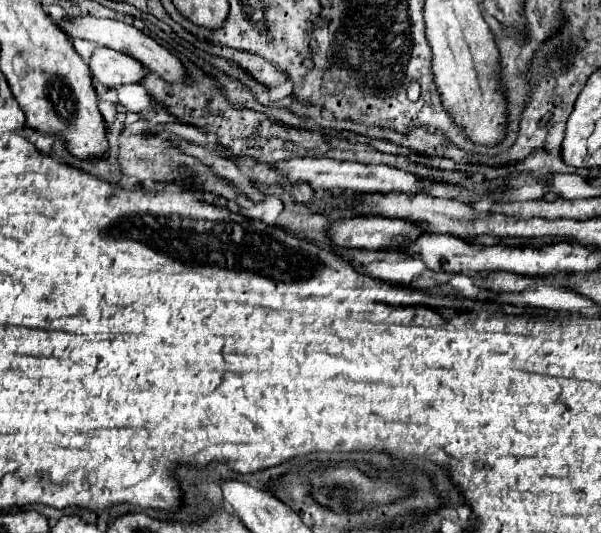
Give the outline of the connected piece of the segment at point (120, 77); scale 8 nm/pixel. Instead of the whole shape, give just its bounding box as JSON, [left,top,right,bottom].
[89,48,147,86]

